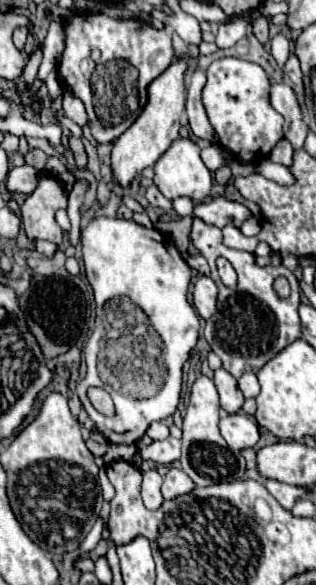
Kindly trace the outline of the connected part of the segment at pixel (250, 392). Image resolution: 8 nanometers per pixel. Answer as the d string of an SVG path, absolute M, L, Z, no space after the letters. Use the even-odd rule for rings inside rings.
M246 372L246 374L238 380L238 386L240 386L240 390L242 390L242 394L244 394L246 398L256 398L258 392L260 392L260 384L258 384L258 380L256 380L256 376L254 376L252 372Z

